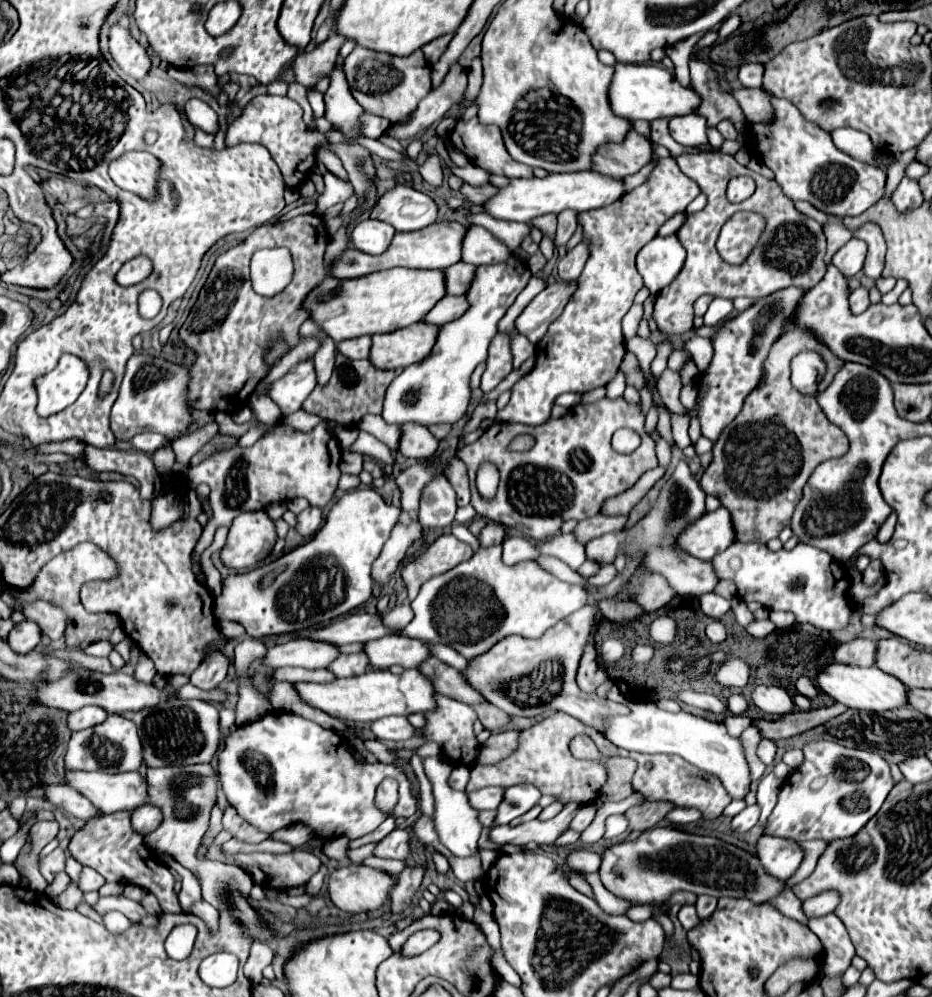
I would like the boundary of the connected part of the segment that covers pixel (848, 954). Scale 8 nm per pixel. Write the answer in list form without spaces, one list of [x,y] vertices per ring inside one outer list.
[[[828,913],[824,917],[810,917],[810,929],[820,937],[826,955],[824,955],[824,973],[828,977],[842,975],[856,957],[856,949],[848,937],[844,923]]]

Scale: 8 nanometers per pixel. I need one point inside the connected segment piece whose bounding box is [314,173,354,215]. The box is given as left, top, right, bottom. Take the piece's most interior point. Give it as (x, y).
(337, 191)

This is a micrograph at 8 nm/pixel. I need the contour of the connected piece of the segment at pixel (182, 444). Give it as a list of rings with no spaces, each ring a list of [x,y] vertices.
[[[212,421],[212,423],[204,425],[204,427],[198,427],[196,431],[188,433],[188,435],[172,441],[172,449],[174,449],[174,453],[176,453],[176,459],[178,459],[180,463],[188,465],[190,457],[192,457],[200,447],[204,447],[210,439],[214,439],[216,435],[218,435],[218,425],[216,425],[216,421]]]

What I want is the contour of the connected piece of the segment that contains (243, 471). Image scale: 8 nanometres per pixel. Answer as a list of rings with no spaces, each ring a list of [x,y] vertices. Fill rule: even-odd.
[[[280,421],[270,433],[266,433],[252,447],[240,447],[234,443],[228,449],[216,451],[206,459],[206,471],[190,471],[188,483],[208,483],[210,487],[210,505],[214,511],[212,521],[204,527],[202,537],[194,553],[202,553],[210,547],[216,527],[230,527],[234,517],[244,511],[266,509],[276,501],[292,501],[296,497],[306,497],[312,507],[326,507],[334,497],[338,479],[340,479],[340,445],[326,423],[316,425],[312,431],[298,431],[292,425]],[[334,455],[334,457],[332,457]]]

